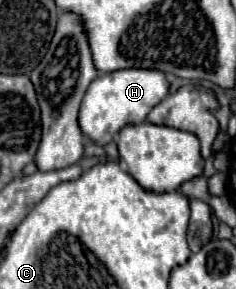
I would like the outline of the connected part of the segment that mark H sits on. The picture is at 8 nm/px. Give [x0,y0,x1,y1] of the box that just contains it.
[79,69,171,145]

